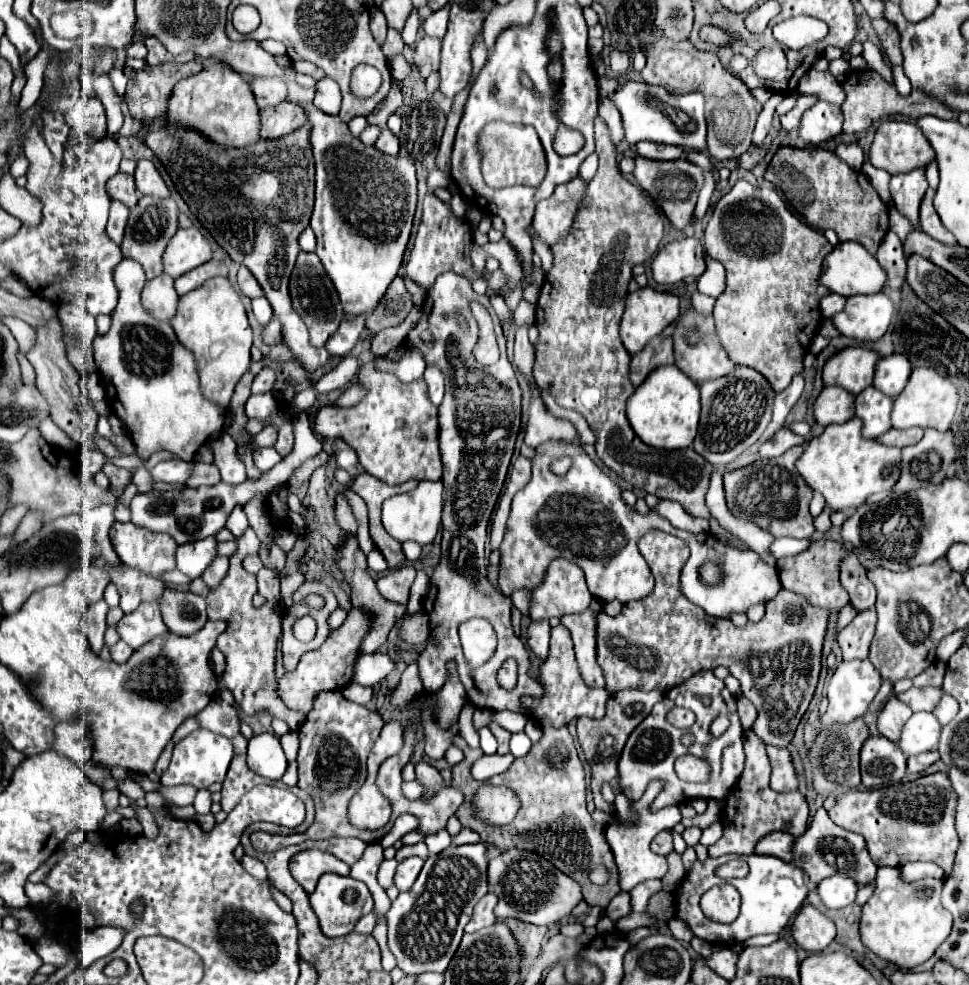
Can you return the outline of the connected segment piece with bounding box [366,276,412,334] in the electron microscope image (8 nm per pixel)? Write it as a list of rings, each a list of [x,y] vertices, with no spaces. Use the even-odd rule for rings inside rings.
[[[396,276],[386,294],[382,296],[382,300],[378,302],[378,306],[374,308],[374,312],[370,312],[366,328],[376,334],[384,328],[398,326],[404,322],[410,310],[412,310],[412,296],[404,286],[404,278]]]

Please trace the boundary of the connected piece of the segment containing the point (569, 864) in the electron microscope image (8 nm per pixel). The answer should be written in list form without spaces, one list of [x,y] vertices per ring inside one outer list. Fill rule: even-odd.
[[[542,728],[542,738],[532,744],[530,752],[522,758],[516,758],[512,766],[498,774],[492,776],[492,782],[488,778],[488,784],[506,784],[518,792],[522,800],[522,808],[518,816],[506,824],[506,826],[486,826],[478,820],[472,818],[470,808],[462,808],[456,818],[462,822],[464,828],[472,828],[480,832],[484,842],[492,842],[498,850],[510,850],[510,848],[524,848],[532,850],[550,862],[554,866],[574,878],[582,886],[584,902],[588,906],[600,906],[606,908],[608,902],[620,892],[618,886],[618,870],[612,858],[612,850],[604,838],[604,828],[598,826],[592,816],[586,810],[586,782],[584,782],[584,768],[582,762],[576,754],[574,738],[570,736],[568,728]],[[594,866],[606,866],[610,878],[604,886],[598,886],[590,882],[588,874]]]

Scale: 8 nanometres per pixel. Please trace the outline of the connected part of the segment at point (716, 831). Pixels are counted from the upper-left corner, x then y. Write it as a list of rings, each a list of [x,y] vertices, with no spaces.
[[[712,822],[712,824],[702,832],[700,842],[702,842],[704,846],[712,846],[720,836],[722,836],[722,824],[720,824],[720,822]]]

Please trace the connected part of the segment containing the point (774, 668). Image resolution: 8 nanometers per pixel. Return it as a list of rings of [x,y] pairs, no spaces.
[[[648,532],[638,544],[640,544],[642,556],[646,558],[656,578],[656,586],[648,596],[628,602],[618,616],[612,618],[606,612],[600,612],[596,616],[596,646],[598,646],[596,656],[606,678],[606,690],[610,694],[616,694],[620,690],[666,692],[678,686],[680,682],[688,680],[700,670],[728,666],[730,674],[740,680],[744,696],[758,710],[758,718],[752,726],[756,736],[766,746],[786,748],[792,742],[796,726],[802,720],[818,684],[820,652],[822,652],[822,640],[826,634],[828,612],[822,608],[814,608],[812,604],[806,604],[802,596],[782,588],[778,596],[766,604],[766,616],[758,624],[748,622],[744,628],[736,628],[730,620],[708,616],[702,608],[692,604],[680,592],[680,570],[690,556],[686,544],[680,538],[664,532]]]

